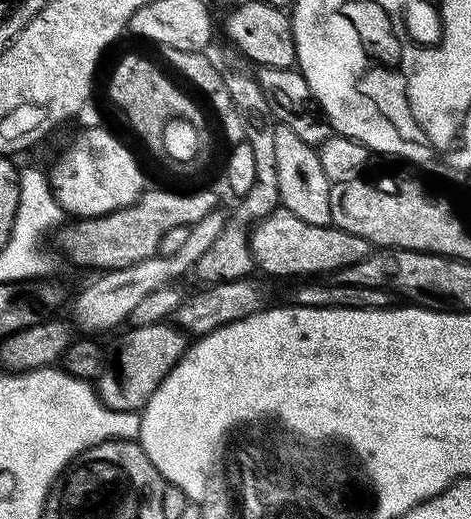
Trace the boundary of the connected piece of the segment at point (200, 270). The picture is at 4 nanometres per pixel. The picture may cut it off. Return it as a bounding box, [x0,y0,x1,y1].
[193,73,280,285]

